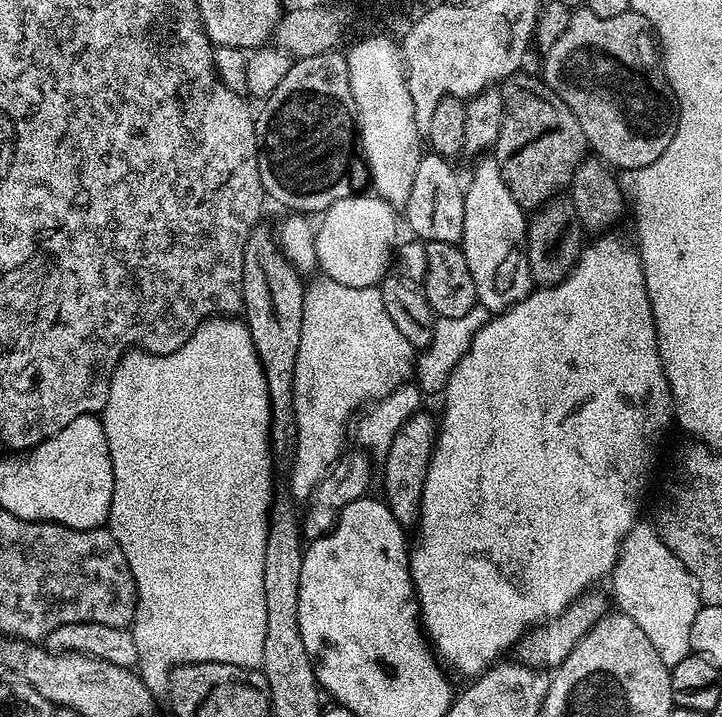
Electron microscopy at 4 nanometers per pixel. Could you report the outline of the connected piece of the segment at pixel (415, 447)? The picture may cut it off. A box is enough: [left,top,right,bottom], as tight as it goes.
[382,410,437,526]

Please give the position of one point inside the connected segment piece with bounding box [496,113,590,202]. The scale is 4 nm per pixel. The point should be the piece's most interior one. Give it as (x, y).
(542, 167)

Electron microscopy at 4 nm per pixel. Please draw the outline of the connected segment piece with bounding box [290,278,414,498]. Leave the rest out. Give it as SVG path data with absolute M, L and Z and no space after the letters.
M327 278L319 279L312 285L309 283L304 294L301 346L298 347L297 364L293 372L293 392L296 396L301 434L294 441L296 453L292 456L290 492L296 498L307 497L321 476L326 475L329 468L340 460L340 447L344 444L348 419L352 415L355 417L365 406L386 398L395 388L409 383L413 375L414 350L410 342L402 338L398 326L390 322L390 314L386 314L386 306L382 306L379 287L355 288L342 286L342 282L334 282Z

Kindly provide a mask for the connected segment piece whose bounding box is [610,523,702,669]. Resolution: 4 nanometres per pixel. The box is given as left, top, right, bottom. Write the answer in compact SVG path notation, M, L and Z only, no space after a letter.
M636 523L632 525L620 547L610 583L616 595L615 607L642 626L654 650L658 650L658 658L662 658L669 669L692 652L690 628L702 605L700 592L692 575L657 536L651 523L647 528L639 528Z

